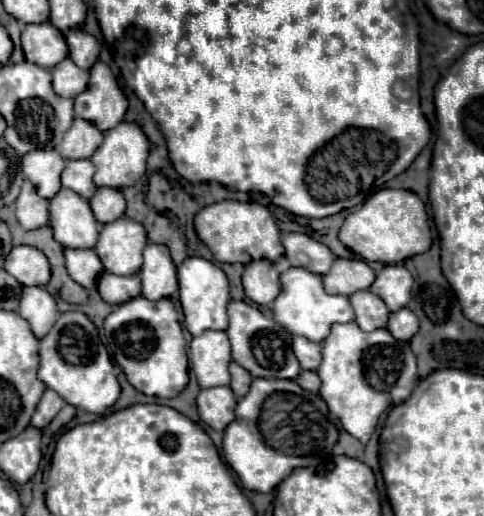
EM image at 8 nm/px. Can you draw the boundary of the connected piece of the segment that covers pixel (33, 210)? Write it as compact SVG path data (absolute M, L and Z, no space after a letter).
M24 181L22 191L16 199L16 219L24 229L40 229L42 225L48 225L48 199L38 197L30 181Z

